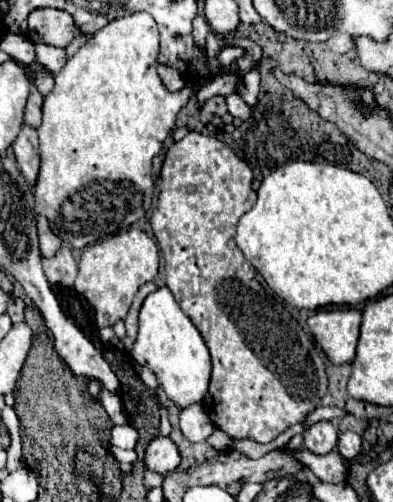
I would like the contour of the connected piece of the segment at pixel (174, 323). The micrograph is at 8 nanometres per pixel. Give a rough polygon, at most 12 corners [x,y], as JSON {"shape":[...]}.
{"shape":[[167,287],[143,301],[131,353],[181,409],[199,403],[209,349]]}

